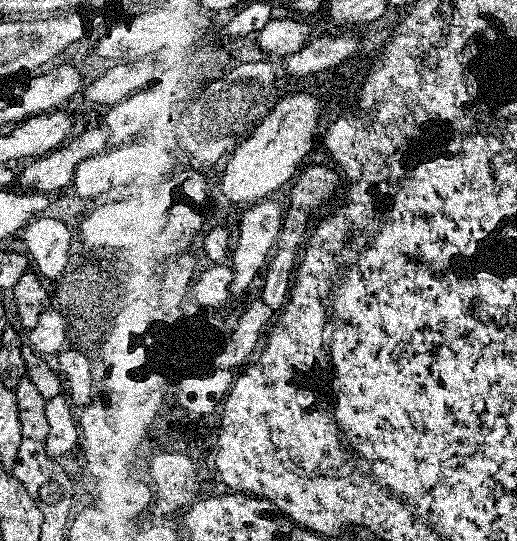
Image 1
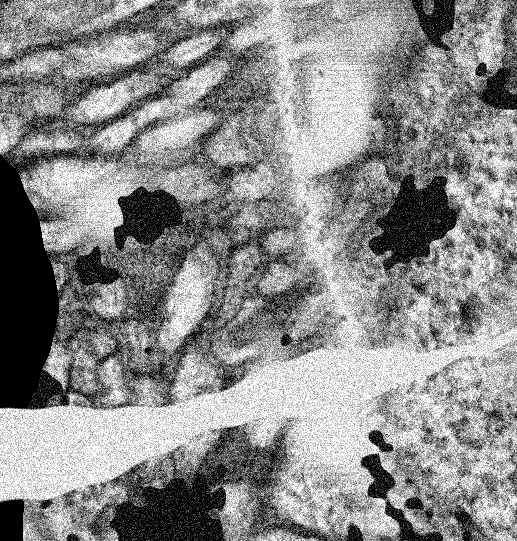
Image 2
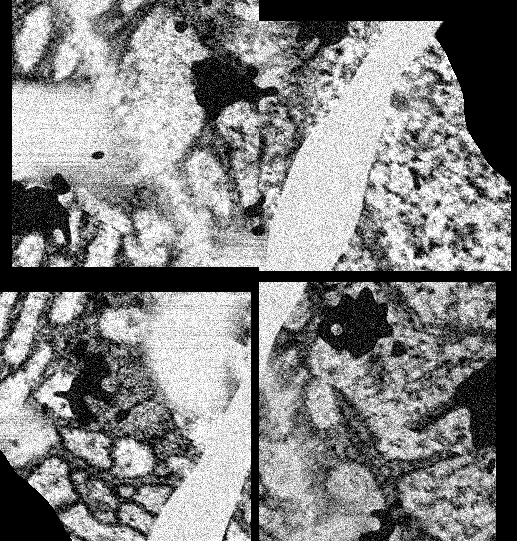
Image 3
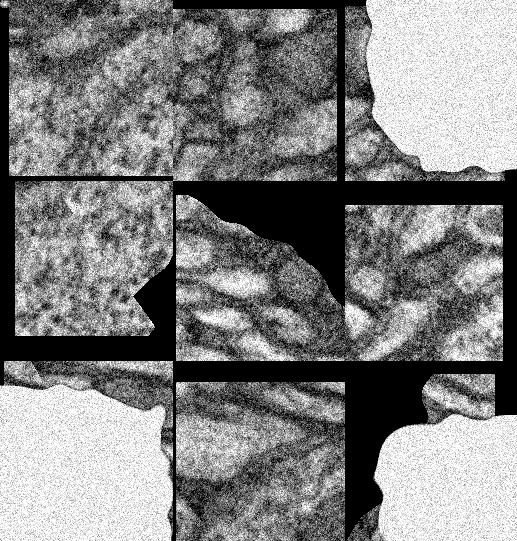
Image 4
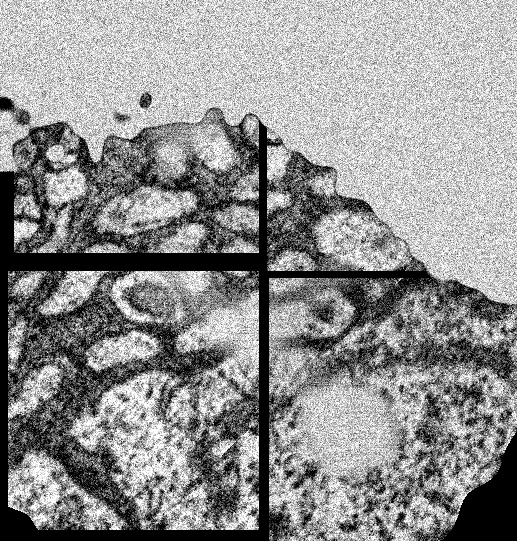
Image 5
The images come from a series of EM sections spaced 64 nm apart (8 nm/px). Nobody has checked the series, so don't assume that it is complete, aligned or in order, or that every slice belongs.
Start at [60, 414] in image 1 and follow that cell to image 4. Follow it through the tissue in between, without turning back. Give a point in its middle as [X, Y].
[197, 157]

